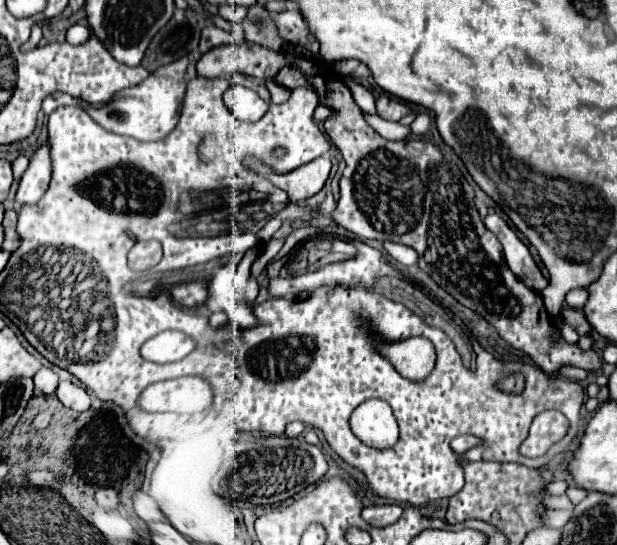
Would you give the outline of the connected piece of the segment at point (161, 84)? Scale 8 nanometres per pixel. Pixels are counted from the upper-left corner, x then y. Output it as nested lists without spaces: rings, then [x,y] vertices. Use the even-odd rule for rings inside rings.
[[[216,25],[204,27],[202,29],[202,39],[200,39],[200,47],[196,49],[196,53],[190,53],[170,65],[160,67],[158,71],[150,73],[150,77],[146,81],[142,81],[142,85],[130,87],[124,93],[120,93],[114,101],[102,105],[102,107],[92,107],[88,103],[84,103],[82,99],[74,99],[68,93],[50,93],[44,101],[42,101],[42,111],[44,115],[50,115],[54,109],[62,107],[62,105],[80,105],[98,125],[102,125],[106,131],[118,133],[118,135],[126,135],[138,141],[158,141],[164,139],[176,125],[180,119],[180,107],[186,95],[186,85],[198,77],[196,73],[196,63],[200,59],[202,53],[206,53],[210,47],[222,45],[224,43],[224,33],[222,29],[218,29]]]

